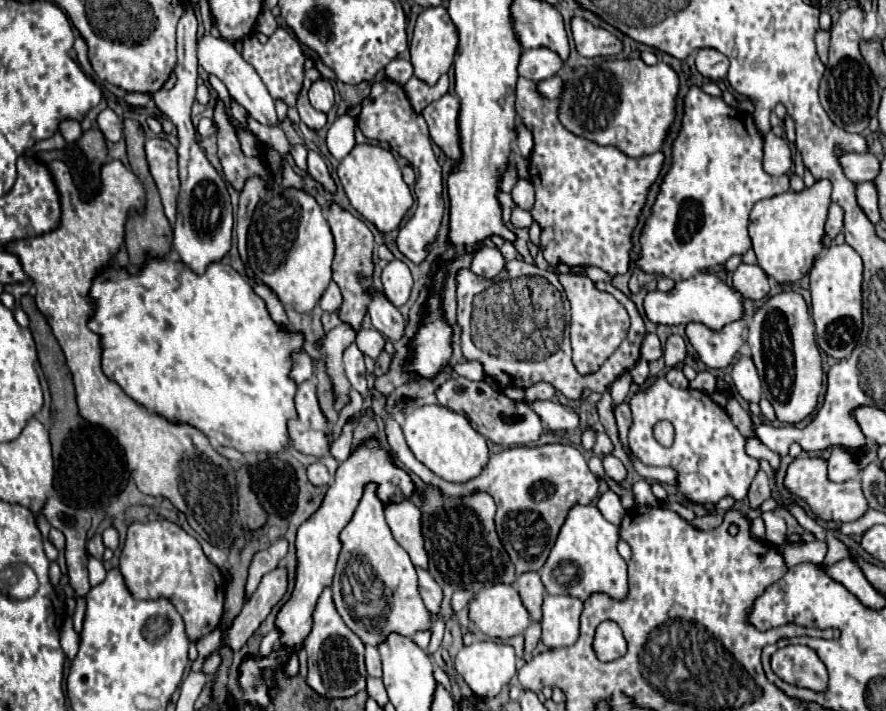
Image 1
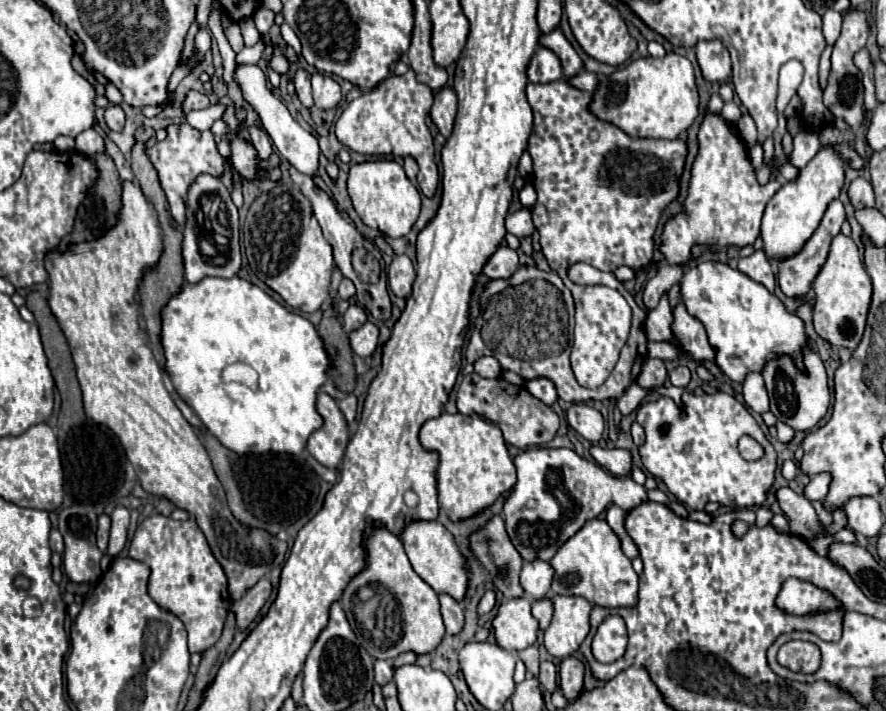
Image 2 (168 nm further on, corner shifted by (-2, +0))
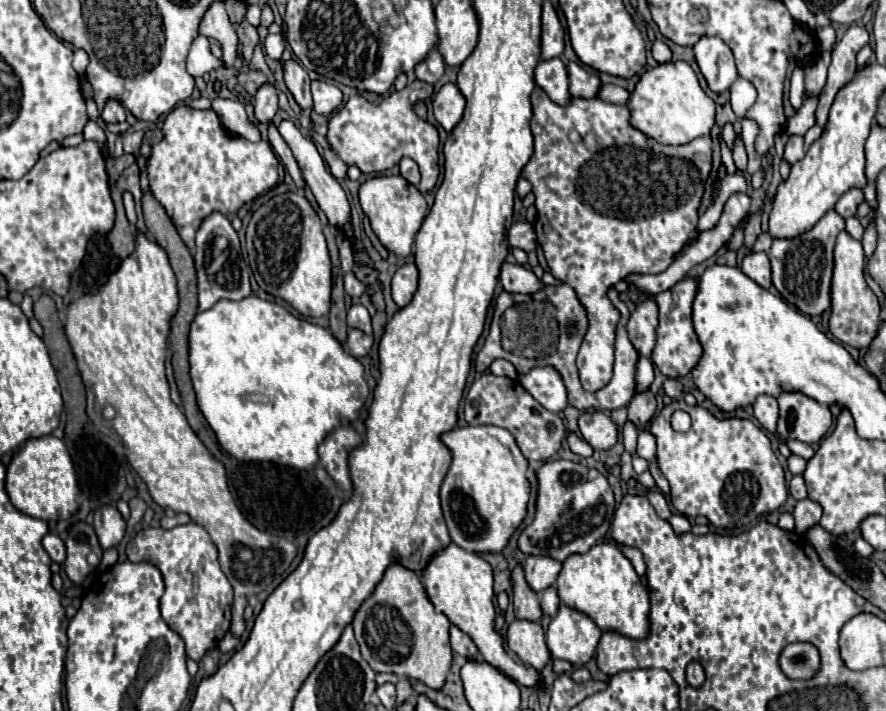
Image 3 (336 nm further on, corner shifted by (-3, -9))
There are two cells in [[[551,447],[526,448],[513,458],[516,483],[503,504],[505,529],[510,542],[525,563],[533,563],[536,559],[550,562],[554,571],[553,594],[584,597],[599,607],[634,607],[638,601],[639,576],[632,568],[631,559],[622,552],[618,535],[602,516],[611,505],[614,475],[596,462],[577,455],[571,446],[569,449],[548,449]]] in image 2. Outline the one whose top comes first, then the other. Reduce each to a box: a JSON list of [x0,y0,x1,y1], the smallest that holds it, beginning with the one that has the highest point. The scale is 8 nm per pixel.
[[503,446,614,563],[550,516,639,608]]

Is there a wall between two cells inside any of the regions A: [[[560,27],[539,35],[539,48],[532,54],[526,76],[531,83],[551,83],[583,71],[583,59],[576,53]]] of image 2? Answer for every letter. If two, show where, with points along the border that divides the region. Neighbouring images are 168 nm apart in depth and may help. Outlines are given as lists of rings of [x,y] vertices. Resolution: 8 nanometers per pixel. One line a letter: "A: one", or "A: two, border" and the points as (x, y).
A: two, border (540, 47), (546, 46), (556, 55), (560, 62), (563, 77)

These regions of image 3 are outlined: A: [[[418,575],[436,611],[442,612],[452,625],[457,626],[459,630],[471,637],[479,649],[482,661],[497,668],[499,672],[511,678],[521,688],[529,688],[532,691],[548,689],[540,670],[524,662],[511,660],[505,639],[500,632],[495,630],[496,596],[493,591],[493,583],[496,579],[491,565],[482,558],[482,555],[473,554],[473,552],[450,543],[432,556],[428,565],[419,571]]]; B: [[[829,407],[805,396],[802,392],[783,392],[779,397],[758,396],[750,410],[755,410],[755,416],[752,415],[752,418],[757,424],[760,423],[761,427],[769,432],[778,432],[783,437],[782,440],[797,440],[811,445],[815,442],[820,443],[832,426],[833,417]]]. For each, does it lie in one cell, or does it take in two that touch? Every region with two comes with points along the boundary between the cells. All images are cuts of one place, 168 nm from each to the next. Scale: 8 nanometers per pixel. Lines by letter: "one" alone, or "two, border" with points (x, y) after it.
A: one
B: two, border (777, 397), (778, 420), (775, 428), (776, 431)

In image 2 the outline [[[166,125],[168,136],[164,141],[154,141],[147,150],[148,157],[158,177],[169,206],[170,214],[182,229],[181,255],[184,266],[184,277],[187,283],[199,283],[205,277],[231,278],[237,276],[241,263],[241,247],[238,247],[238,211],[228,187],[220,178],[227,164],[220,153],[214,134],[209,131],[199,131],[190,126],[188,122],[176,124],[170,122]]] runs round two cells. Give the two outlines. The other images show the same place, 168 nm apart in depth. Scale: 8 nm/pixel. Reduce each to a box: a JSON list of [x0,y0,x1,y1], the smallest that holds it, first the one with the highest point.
[[147,122,227,228],[181,174,241,283]]

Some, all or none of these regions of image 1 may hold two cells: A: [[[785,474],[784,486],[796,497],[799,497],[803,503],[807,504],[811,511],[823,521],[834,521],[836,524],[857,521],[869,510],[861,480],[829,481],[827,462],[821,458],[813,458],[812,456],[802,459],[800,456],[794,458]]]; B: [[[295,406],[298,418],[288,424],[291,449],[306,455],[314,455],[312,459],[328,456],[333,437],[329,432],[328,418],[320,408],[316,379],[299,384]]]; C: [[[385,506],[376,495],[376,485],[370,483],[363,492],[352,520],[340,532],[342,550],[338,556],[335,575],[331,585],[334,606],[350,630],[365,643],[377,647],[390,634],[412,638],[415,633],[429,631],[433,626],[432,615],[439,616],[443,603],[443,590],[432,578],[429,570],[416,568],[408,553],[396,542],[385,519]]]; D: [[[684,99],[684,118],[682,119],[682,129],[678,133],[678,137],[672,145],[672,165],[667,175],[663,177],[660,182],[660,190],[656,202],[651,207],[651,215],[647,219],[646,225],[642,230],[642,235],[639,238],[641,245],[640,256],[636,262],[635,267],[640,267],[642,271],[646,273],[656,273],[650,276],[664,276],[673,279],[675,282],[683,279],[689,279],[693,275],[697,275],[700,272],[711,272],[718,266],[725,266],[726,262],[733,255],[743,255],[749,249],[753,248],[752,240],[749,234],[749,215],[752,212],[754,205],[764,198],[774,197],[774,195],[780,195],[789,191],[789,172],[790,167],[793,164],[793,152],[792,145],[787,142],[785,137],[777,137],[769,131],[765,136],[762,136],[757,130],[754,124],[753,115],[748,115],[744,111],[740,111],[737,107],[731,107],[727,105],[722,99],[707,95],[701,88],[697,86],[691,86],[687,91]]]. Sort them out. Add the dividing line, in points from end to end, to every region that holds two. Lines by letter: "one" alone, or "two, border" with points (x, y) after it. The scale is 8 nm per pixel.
A: one
B: one
C: two, border (417, 568), (419, 595), (425, 608), (431, 615)
D: two, border (763, 136), (762, 167), (772, 175), (786, 174)

